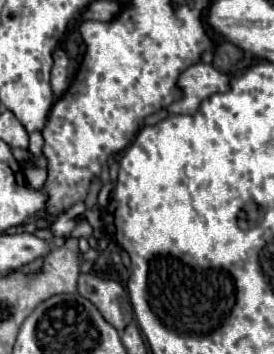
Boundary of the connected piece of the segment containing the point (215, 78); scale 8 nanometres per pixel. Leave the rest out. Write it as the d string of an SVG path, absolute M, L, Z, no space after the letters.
M197 63L197 65L191 65L179 77L179 87L183 89L185 95L179 101L171 103L169 111L193 115L195 113L195 95L197 95L197 107L199 107L201 101L207 99L209 95L231 89L231 75L215 69L213 65Z

